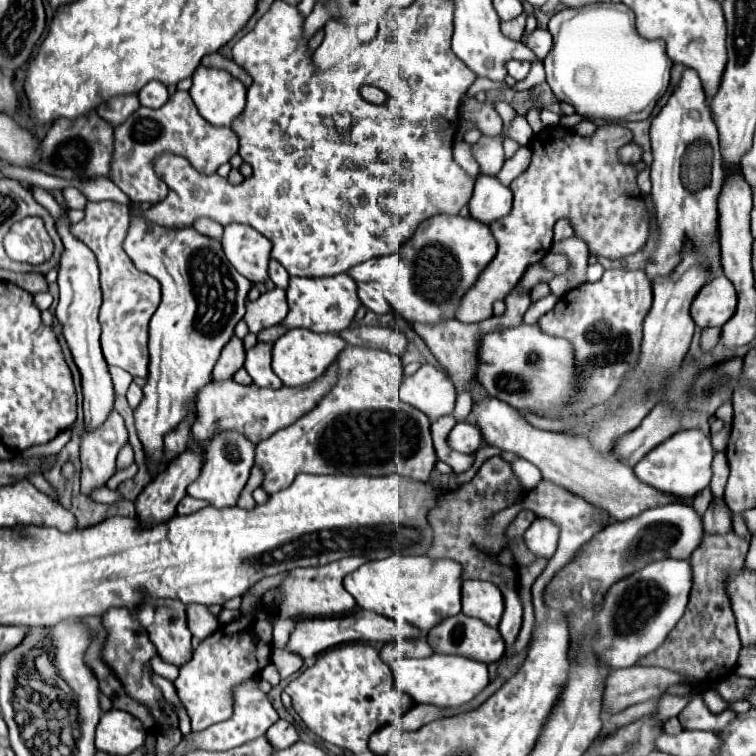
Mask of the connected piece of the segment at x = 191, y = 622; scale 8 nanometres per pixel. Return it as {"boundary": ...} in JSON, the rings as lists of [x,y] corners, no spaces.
{"boundary":[[[189,604],[187,606],[187,626],[193,634],[193,638],[203,640],[209,634],[213,634],[219,628],[217,618],[207,610],[203,604]]]}

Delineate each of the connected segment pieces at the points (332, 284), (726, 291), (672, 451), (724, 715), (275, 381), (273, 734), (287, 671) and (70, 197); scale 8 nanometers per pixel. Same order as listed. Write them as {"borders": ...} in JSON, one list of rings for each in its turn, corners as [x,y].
{"borders":[[[[337,274],[329,278],[301,278],[291,276],[287,288],[289,314],[281,322],[287,328],[307,328],[313,332],[339,334],[351,326],[361,300],[357,296],[357,282],[349,274]]],[[[727,276],[711,278],[691,304],[693,322],[699,328],[723,326],[737,308],[737,292]]],[[[681,430],[653,448],[649,454],[645,454],[645,458],[637,462],[633,472],[643,484],[649,484],[661,492],[673,494],[677,498],[693,498],[711,482],[713,454],[715,450],[709,436],[705,436],[701,430]]],[[[695,694],[689,704],[683,708],[683,712],[679,714],[681,726],[685,730],[723,730],[727,728],[733,718],[737,716],[737,712],[733,710],[725,710],[721,714],[711,714],[705,708],[705,702],[701,698],[703,694]]],[[[257,342],[251,350],[247,350],[245,370],[253,378],[253,384],[261,388],[281,388],[283,382],[271,370],[271,348],[273,344]]],[[[277,720],[267,732],[265,732],[265,738],[269,740],[269,744],[273,746],[273,750],[283,750],[283,748],[289,748],[291,744],[295,744],[299,740],[295,728],[287,722],[287,720]]],[[[273,650],[273,664],[277,666],[281,680],[285,680],[285,678],[293,676],[303,666],[303,660],[295,654],[289,654],[283,650]]],[[[65,188],[63,198],[69,208],[81,208],[81,210],[85,208],[85,202],[87,202],[87,198],[79,190],[73,190],[73,188]]]]}

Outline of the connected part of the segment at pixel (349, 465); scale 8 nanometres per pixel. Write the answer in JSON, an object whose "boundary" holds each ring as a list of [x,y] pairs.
{"boundary":[[[347,344],[339,354],[339,380],[317,408],[257,444],[255,466],[263,470],[261,488],[269,496],[291,486],[301,472],[365,476],[397,472],[427,482],[437,462],[429,432],[432,422],[421,410],[401,402],[403,364],[399,356],[388,353]]]}

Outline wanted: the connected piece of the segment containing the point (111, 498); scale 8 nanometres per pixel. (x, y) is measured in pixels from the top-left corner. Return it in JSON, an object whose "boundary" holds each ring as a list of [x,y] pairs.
{"boundary":[[[107,486],[97,488],[97,490],[91,494],[91,498],[97,500],[97,502],[101,502],[101,504],[115,504],[115,502],[123,500],[123,496],[121,496],[119,490],[109,490]]]}

